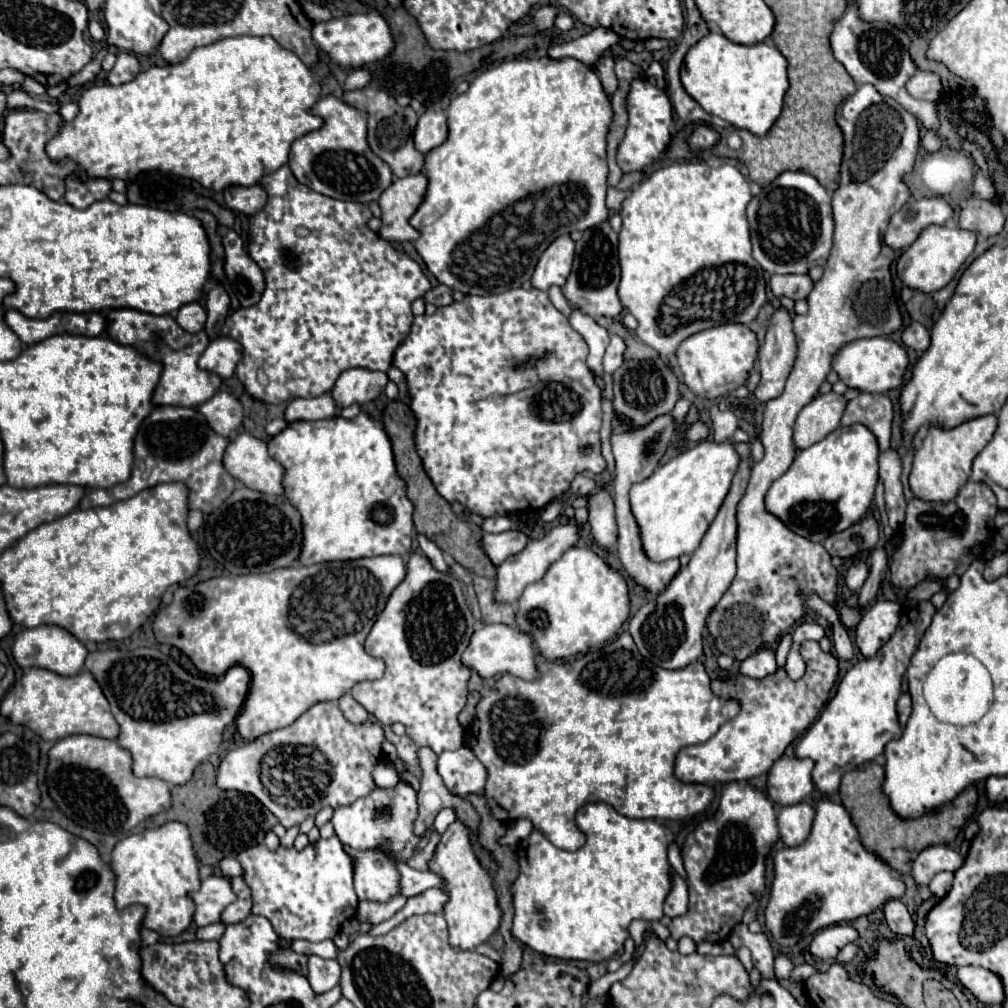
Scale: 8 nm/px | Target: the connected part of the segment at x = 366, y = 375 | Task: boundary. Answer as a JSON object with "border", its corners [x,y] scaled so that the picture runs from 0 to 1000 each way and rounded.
{"border":[[[359,364],[345,366],[335,374],[329,386],[329,394],[333,396],[335,404],[345,404],[349,400],[365,400],[375,394],[383,380],[385,374],[379,368],[367,368]]]}

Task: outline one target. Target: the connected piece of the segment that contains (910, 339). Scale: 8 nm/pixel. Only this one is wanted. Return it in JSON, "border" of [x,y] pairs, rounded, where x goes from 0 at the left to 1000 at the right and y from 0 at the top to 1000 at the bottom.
{"border":[[[903,320],[897,328],[895,328],[895,338],[899,344],[905,344],[911,350],[917,350],[923,344],[923,330],[915,320]]]}

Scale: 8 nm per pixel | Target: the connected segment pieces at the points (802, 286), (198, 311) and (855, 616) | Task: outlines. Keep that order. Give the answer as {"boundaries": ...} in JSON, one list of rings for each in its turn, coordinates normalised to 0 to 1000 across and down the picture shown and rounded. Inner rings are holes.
{"boundaries":[[[[768,273],[764,277],[764,285],[770,295],[780,293],[780,295],[792,299],[792,297],[802,295],[802,291],[808,285],[808,279],[804,277],[804,273]]],[[[187,301],[177,309],[175,318],[183,328],[188,328],[188,330],[200,328],[204,320],[204,309],[198,301]]],[[[837,600],[832,606],[833,615],[835,619],[840,623],[848,623],[858,607],[859,603],[855,603],[852,601],[844,603]]]]}

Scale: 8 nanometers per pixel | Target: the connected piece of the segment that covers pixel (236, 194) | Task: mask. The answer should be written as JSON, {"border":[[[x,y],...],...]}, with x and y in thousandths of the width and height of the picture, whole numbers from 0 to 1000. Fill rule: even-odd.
{"border":[[[258,182],[248,184],[248,186],[240,186],[240,184],[228,184],[222,188],[222,199],[224,205],[230,209],[238,209],[244,213],[250,213],[254,209],[258,209],[264,203],[264,189]]]}

